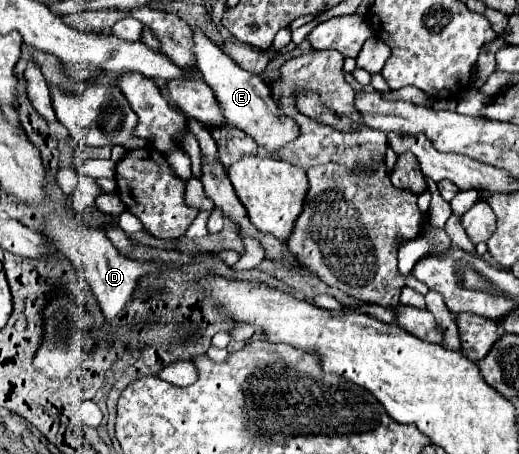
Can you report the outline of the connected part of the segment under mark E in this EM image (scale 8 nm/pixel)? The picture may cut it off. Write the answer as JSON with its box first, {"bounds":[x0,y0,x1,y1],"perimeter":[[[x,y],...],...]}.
{"bounds":[190,28,298,154],"perimeter":[[[202,28],[190,30],[198,70],[202,74],[202,80],[212,88],[220,104],[220,112],[222,116],[226,116],[226,122],[252,136],[268,154],[280,150],[286,142],[294,140],[298,136],[298,124],[278,110],[278,106],[270,98],[270,88],[264,84],[264,80],[254,76],[252,72],[242,70],[230,56],[226,56],[226,52],[222,52],[222,48],[216,42],[212,42],[206,36]]]}

